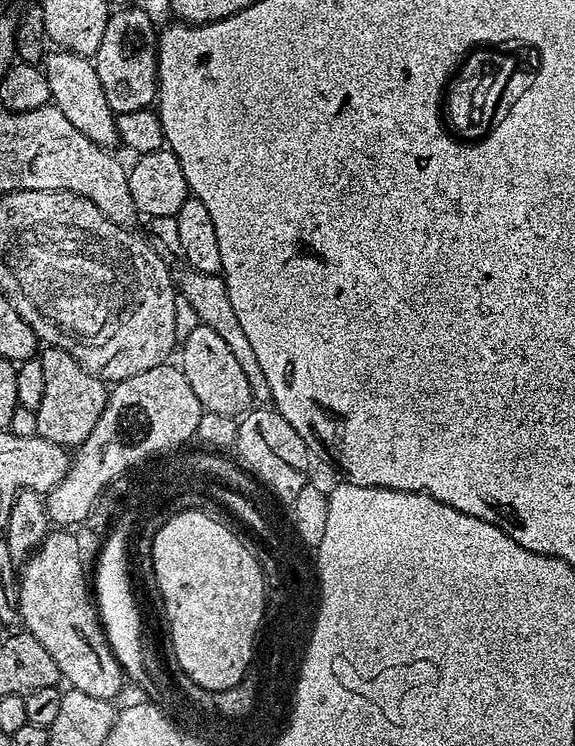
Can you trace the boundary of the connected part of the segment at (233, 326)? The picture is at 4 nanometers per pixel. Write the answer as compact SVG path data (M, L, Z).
M191 270L185 271L185 273L185 276L181 280L179 277L178 280L178 292L183 303L185 300L192 307L193 314L197 316L195 319L199 323L210 326L210 330L215 330L225 340L226 347L234 353L238 366L242 366L242 374L246 374L246 383L250 386L253 401L260 406L271 405L270 382L266 382L266 374L258 363L258 357L254 355L254 349L250 347L250 341L246 339L246 333L242 331L242 326L234 315L234 305L230 303L230 294L226 290L223 275L207 276Z

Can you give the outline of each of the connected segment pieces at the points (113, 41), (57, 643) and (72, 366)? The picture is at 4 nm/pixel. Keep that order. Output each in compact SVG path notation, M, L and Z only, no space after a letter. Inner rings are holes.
M124 8L118 12L113 11L107 20L106 29L102 36L102 44L92 57L98 80L102 90L106 93L106 102L112 108L114 114L130 113L151 107L158 96L159 83L159 49L156 26L153 26L151 18L138 8Z
M68 530L49 531L47 538L35 549L34 555L25 559L19 569L18 616L21 621L24 619L23 627L30 635L38 638L38 642L42 642L46 650L50 650L50 658L58 662L61 677L65 681L69 680L67 683L71 687L82 690L82 694L90 694L90 698L102 698L112 702L119 694L120 687L124 682L126 684L126 675L116 653L108 645L108 638L104 634L104 626L100 623L100 614L90 591L89 577L88 580L84 577L84 566L86 560L80 556L75 535Z
M45 347L39 353L38 359L42 370L46 370L46 391L42 394L42 406L38 406L38 410L35 412L38 422L36 435L55 444L79 446L84 443L86 438L90 438L90 430L94 430L94 426L98 426L98 418L102 418L102 410L108 404L109 389L106 387L105 381L99 380L94 374L87 372L75 358L66 354L66 350Z

